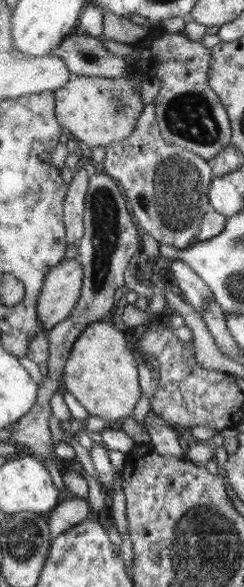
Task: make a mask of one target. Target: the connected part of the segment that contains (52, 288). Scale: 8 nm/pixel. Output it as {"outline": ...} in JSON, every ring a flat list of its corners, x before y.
{"outline":[[76,258,64,259,48,273,36,305,38,320,46,332,72,313,82,293,83,278,83,266]]}

